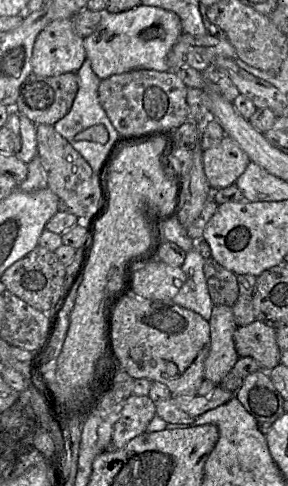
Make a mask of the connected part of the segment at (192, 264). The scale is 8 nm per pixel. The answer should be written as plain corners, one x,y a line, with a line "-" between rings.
193,248
186,252
184,263
181,266
186,275
186,281
172,301
198,313
206,321
209,321
215,304
210,297
204,276
204,261
205,259
198,249

